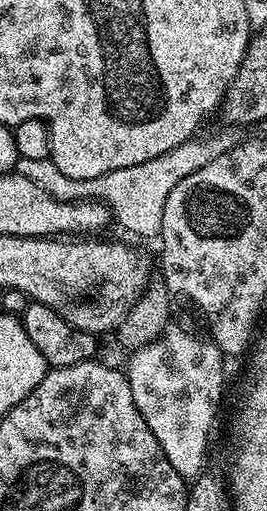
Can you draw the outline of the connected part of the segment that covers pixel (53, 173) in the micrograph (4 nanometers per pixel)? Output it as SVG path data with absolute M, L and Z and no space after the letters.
M230 128L218 130L207 138L195 136L190 141L164 152L164 156L156 156L152 160L144 160L144 164L132 164L132 168L116 168L116 172L108 172L104 176L96 176L92 180L72 180L72 176L64 176L60 168L49 158L44 160L24 160L19 158L16 172L44 188L62 202L80 202L93 200L102 202L110 209L113 221L119 222L130 234L138 238L157 239L162 233L164 220L164 204L168 200L168 192L184 180L184 176L192 176L196 168L204 168L204 164L212 164L216 156L228 152L235 144L235 131Z

